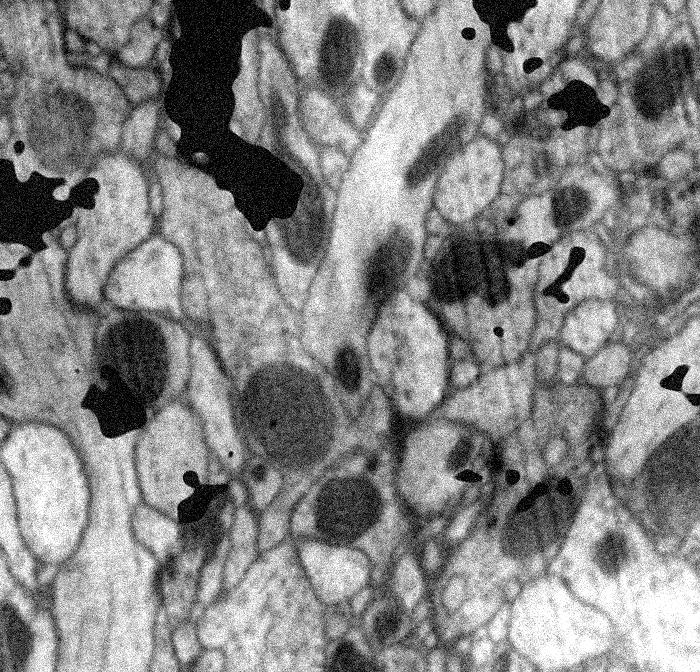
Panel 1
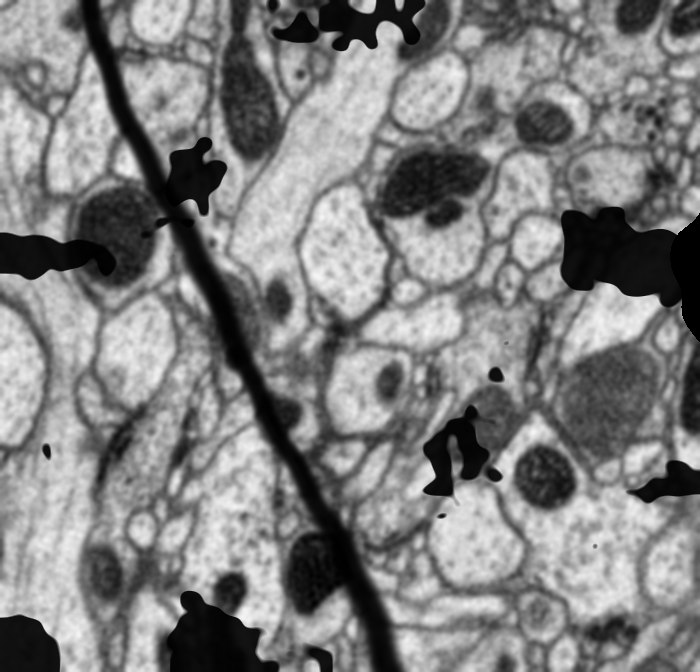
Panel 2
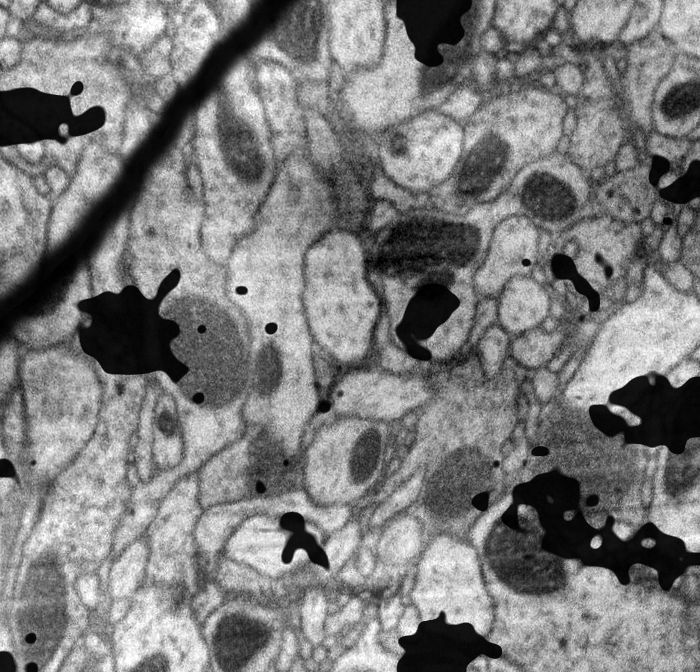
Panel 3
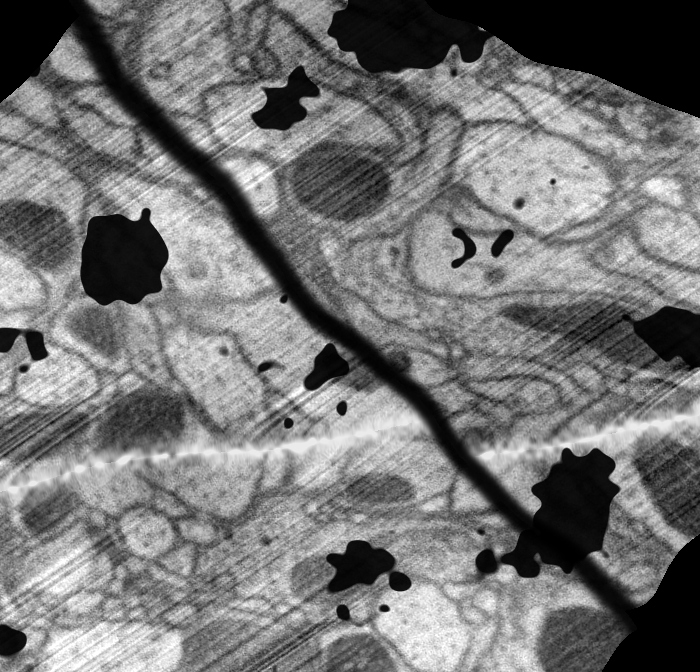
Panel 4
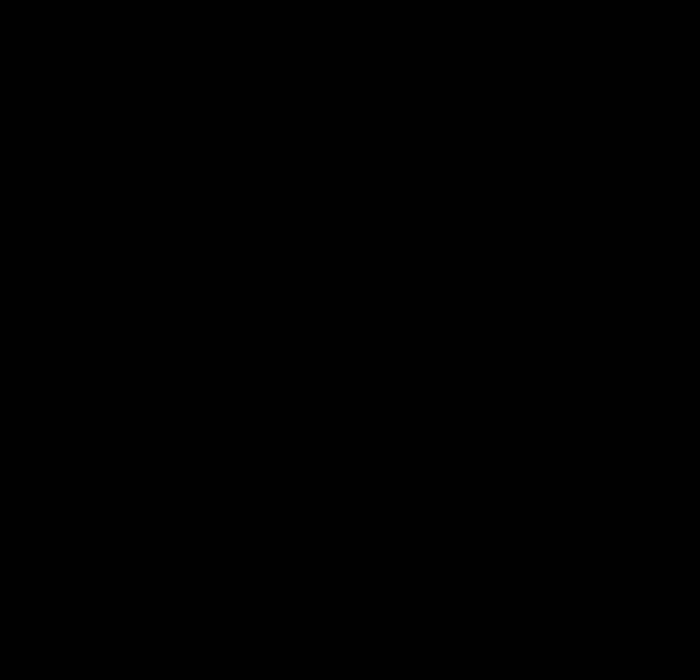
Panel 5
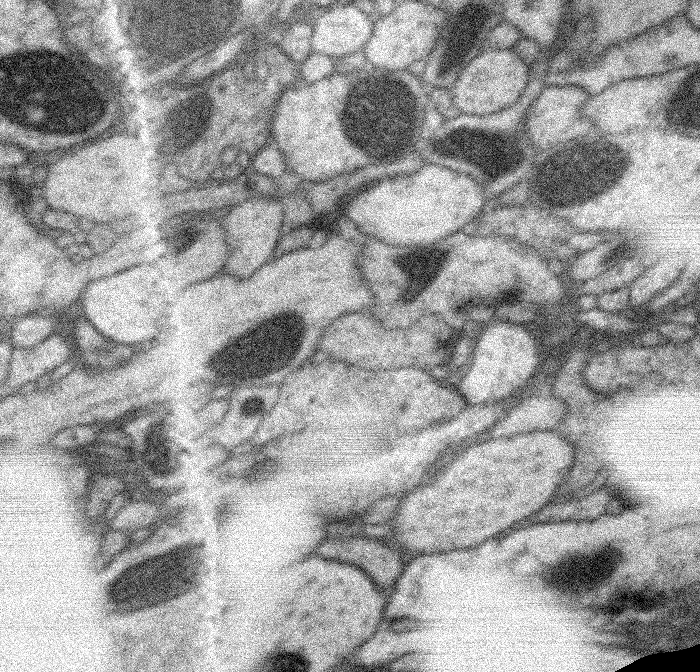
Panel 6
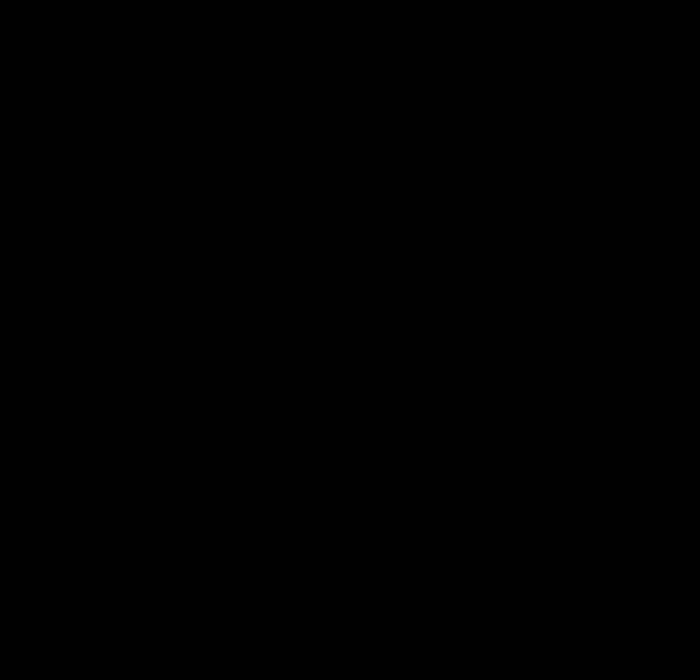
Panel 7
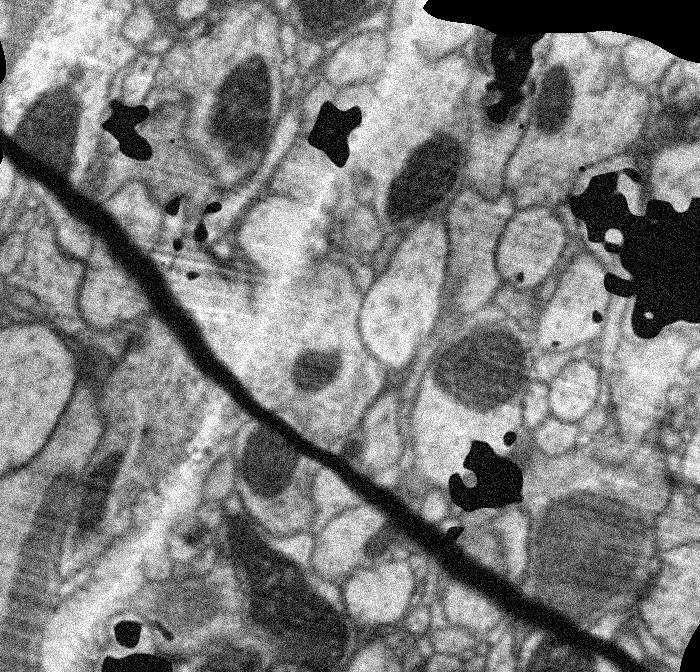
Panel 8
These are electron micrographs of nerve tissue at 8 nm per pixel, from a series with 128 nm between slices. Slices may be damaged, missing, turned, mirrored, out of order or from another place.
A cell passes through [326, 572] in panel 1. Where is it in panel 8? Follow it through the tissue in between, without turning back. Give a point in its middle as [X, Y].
[382, 595]

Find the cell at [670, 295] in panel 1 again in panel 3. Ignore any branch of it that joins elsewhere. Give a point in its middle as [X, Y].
[603, 247]

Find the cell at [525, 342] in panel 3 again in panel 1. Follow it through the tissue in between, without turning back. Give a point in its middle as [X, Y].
[606, 368]

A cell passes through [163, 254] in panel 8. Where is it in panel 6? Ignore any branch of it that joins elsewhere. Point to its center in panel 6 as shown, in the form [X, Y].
[537, 413]

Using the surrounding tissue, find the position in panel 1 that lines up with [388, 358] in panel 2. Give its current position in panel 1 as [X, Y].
[447, 449]

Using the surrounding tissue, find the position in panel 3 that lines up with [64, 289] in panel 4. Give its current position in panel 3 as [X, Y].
[336, 101]

